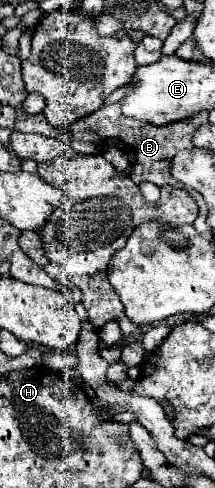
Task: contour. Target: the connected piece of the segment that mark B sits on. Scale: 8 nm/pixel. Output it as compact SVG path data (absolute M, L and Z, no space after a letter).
M121 100L113 102L113 104L105 104L101 110L93 112L89 116L83 116L73 126L69 126L71 140L87 140L93 144L123 148L123 152L129 154L129 160L133 166L131 178L135 180L135 184L141 184L147 180L157 186L175 184L175 180L169 172L171 156L175 156L177 150L193 148L193 142L191 142L193 132L195 132L195 124L191 120L179 120L179 122L171 122L167 126L151 126L151 124L141 124L139 120L125 118L121 114Z

